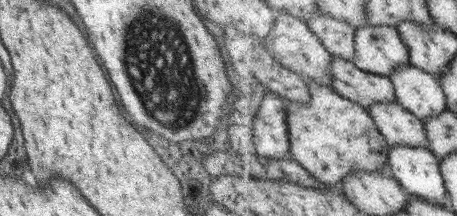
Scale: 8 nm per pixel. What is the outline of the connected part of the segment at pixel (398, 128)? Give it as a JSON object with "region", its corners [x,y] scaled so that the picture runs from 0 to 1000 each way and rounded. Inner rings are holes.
{"region":[[[871,468],[832,472],[807,514],[851,671],[939,681],[932,574]]]}

